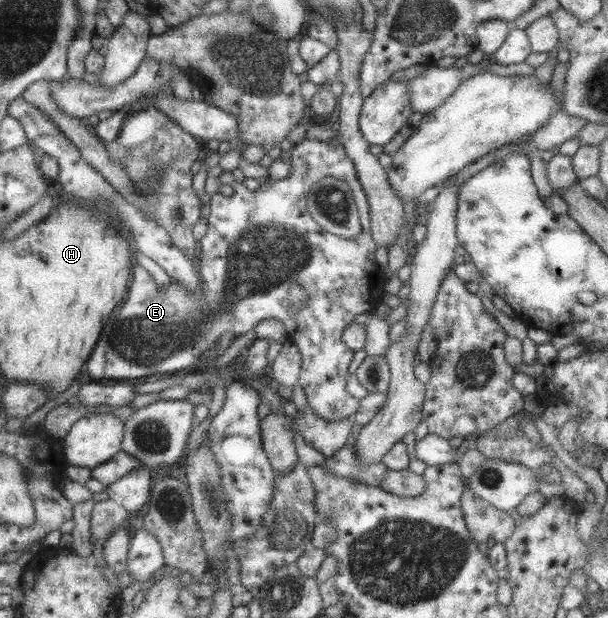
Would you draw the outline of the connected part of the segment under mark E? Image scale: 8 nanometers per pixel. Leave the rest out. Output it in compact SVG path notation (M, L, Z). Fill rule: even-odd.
M316 139L312 140L302 140L300 143L293 144L290 148L290 158L287 162L291 165L291 172L283 180L267 180L266 183L260 186L260 189L251 191L247 189L242 182L236 181L236 177L232 175L232 171L222 172L220 175L220 181L224 186L229 186L233 189L233 194L224 194L223 192L216 192L212 195L211 201L211 212L207 218L207 234L199 241L200 244L200 254L198 255L198 266L199 272L201 273L202 287L201 294L197 294L195 291L192 291L190 288L187 288L185 285L182 285L176 279L172 278L170 283L167 286L160 286L154 277L141 267L139 264L133 267L133 280L129 287L129 294L127 295L126 301L123 303L123 306L120 308L119 312L115 315L115 318L111 319L108 325L105 327L105 330L102 332L102 337L98 341L97 346L94 348L92 355L87 361L87 371L90 377L97 381L99 379L112 379L121 381L122 379L136 379L136 377L148 377L148 375L156 375L157 373L162 374L179 374L184 369L196 369L200 370L205 365L208 365L208 356L209 353L218 347L218 341L226 335L226 333L232 333L234 337L238 337L248 333L255 329L255 327L266 318L277 319L285 325L285 330L288 333L289 338L292 342L299 347L298 353L301 355L301 368L299 371L299 376L297 379L297 384L304 390L307 404L313 409L313 412L322 419L328 421L334 421L337 419L342 419L348 416L352 416L353 413L356 413L356 410L359 408L359 399L354 398L346 392L344 385L346 383L348 363L352 361L352 355L354 352L348 349L341 340L342 330L353 321L354 316L359 313L370 312L375 309L376 305L384 300L385 293L382 290L382 285L384 284L384 279L381 277L380 267L376 264L374 260L374 253L376 253L377 246L372 241L370 235L370 216L369 216L369 205L366 194L364 190L359 185L357 175L355 172L355 167L350 158L345 154L343 145L339 141L340 146L337 148L332 148L329 142L324 142ZM323 177L332 177L341 180L342 182L348 183L351 187L351 192L353 193L353 199L355 205L357 206L357 213L359 214L359 224L360 224L360 233L352 239L344 239L338 236L334 236L326 232L310 215L310 211L307 210L306 201L307 193L313 183L316 183L319 179ZM298 284L305 291L305 302L303 306L293 312L289 310L289 305L291 305L291 299L289 297L290 286Z

